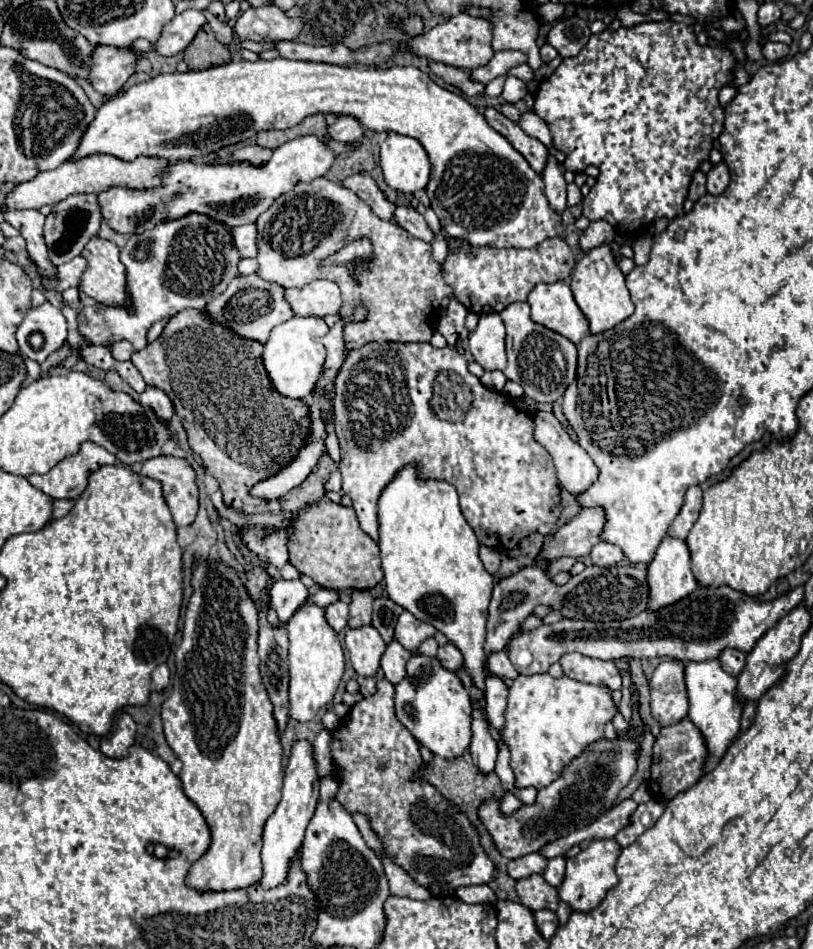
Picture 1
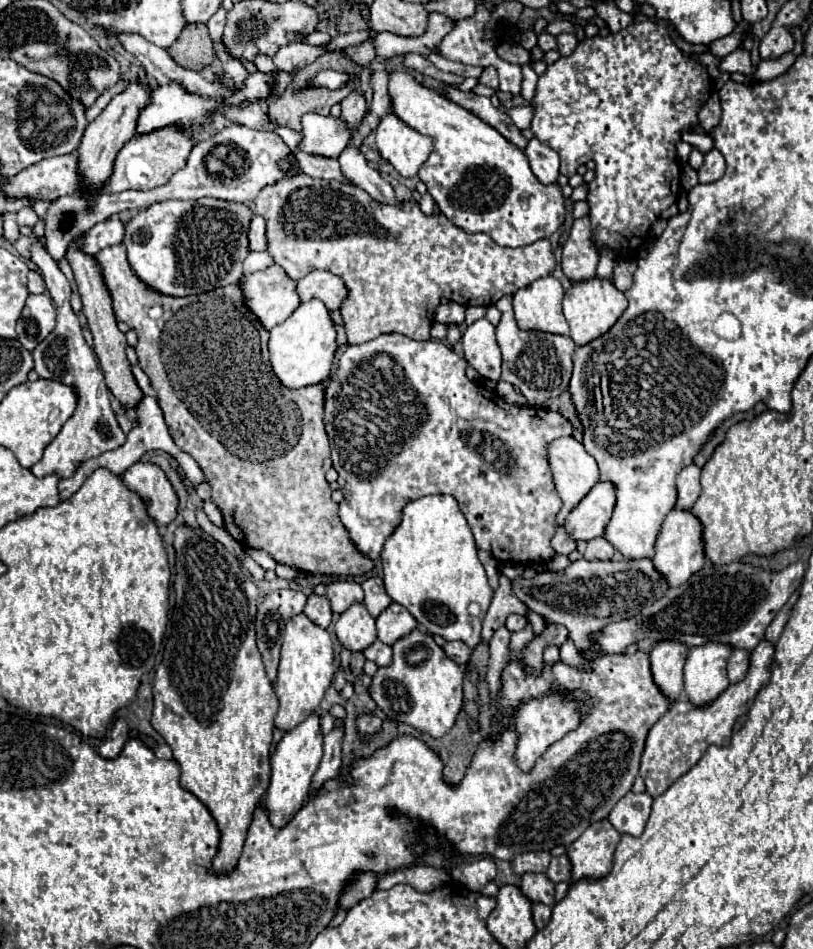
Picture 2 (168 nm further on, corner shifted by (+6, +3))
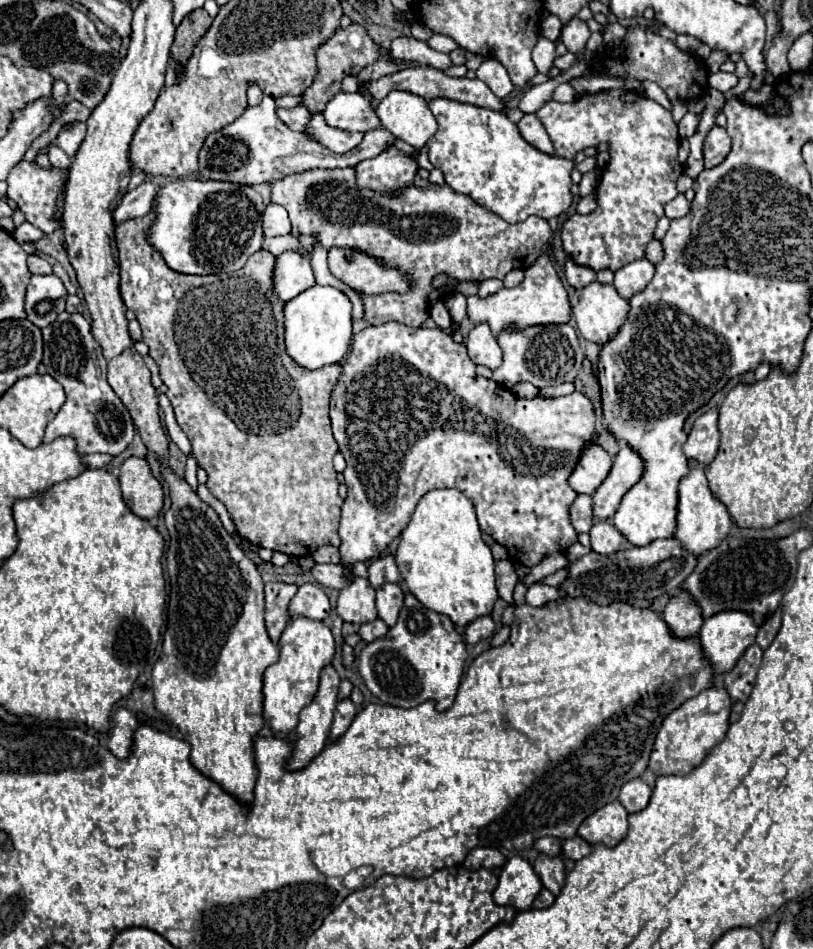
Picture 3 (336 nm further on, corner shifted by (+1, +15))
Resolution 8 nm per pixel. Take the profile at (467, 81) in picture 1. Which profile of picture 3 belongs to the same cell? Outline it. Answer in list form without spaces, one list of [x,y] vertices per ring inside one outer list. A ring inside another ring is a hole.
[[[396,38],[390,46],[390,54],[392,58],[416,62],[422,66],[434,66],[438,70],[448,70],[452,66],[448,54],[436,52],[426,42],[416,38]]]

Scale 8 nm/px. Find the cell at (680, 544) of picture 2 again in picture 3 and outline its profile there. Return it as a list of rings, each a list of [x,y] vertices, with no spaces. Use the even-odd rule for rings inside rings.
[[[692,468],[688,472],[688,476],[680,482],[674,538],[682,544],[684,550],[692,552],[694,556],[700,556],[702,552],[718,548],[720,542],[728,536],[730,528],[732,528],[730,514],[728,514],[726,506],[712,496],[712,492],[708,488],[708,480],[704,476],[704,470],[702,468]]]

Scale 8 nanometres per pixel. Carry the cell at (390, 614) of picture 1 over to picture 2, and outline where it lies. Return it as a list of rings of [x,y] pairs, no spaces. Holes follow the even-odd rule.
[[[379,576],[375,578],[367,578],[363,584],[363,590],[365,590],[365,604],[367,604],[367,610],[373,618],[379,616],[379,612],[383,612],[383,608],[387,608],[393,600],[389,598],[389,594],[385,592],[385,584]]]

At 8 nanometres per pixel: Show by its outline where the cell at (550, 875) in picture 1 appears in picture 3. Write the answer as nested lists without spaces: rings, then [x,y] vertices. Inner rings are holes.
[[[576,836],[576,838],[572,838],[572,840],[566,840],[566,842],[562,844],[562,852],[564,852],[564,856],[570,858],[570,860],[582,860],[584,856],[590,854],[590,850],[592,850],[592,846],[590,846],[588,842],[584,842],[580,836]]]

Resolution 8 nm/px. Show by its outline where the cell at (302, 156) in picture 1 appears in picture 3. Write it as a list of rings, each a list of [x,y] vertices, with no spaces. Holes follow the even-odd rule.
[[[338,92],[326,104],[326,110],[322,112],[322,116],[330,128],[340,128],[350,132],[352,130],[366,132],[380,126],[380,120],[370,106],[370,98],[358,92],[356,94]]]

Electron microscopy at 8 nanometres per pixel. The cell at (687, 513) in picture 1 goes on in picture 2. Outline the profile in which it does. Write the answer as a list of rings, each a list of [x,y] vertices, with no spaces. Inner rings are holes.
[[[697,464],[685,466],[681,470],[681,474],[677,476],[677,490],[679,490],[677,506],[679,508],[691,508],[695,504],[695,500],[699,498],[699,494],[701,494],[699,476],[701,476],[701,468]]]

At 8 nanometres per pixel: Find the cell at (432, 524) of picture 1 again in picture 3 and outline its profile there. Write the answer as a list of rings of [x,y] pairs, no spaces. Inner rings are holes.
[[[456,488],[430,490],[422,496],[410,524],[400,534],[400,544],[396,548],[396,566],[404,578],[404,588],[412,592],[412,596],[416,596],[428,610],[448,616],[458,626],[466,626],[480,616],[490,616],[492,606],[498,600],[492,552],[482,540],[472,502]]]

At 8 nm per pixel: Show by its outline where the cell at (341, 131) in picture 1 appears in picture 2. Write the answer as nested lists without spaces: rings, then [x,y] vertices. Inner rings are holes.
[[[353,90],[343,102],[341,102],[341,116],[343,120],[347,120],[349,128],[355,130],[355,124],[359,124],[359,120],[363,118],[363,112],[367,110],[367,100],[365,100],[365,94],[361,90]]]

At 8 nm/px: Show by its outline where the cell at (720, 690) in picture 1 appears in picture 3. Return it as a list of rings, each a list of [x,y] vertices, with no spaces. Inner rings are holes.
[[[720,612],[704,620],[698,638],[714,676],[722,676],[734,668],[742,652],[754,644],[756,632],[758,626],[746,612]]]

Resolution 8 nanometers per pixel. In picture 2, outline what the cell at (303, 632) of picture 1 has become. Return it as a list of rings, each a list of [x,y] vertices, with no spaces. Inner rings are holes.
[[[299,614],[287,622],[283,646],[281,646],[281,662],[279,674],[275,682],[275,690],[279,696],[279,712],[275,718],[275,726],[279,730],[293,730],[301,724],[321,702],[325,690],[329,688],[335,676],[335,660],[333,660],[333,642],[327,630],[311,624],[307,616]]]

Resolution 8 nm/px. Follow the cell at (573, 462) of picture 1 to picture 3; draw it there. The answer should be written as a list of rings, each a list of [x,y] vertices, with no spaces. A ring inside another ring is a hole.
[[[588,442],[580,452],[580,460],[572,470],[568,484],[576,494],[592,494],[608,476],[610,466],[612,460],[606,454],[606,450],[594,442]]]

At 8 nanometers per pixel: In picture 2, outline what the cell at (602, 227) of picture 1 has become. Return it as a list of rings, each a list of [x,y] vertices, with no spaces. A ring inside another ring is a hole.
[[[589,216],[573,220],[571,234],[563,246],[561,268],[565,278],[571,282],[583,282],[595,276],[595,268],[599,262],[599,252],[591,244],[591,226]]]

